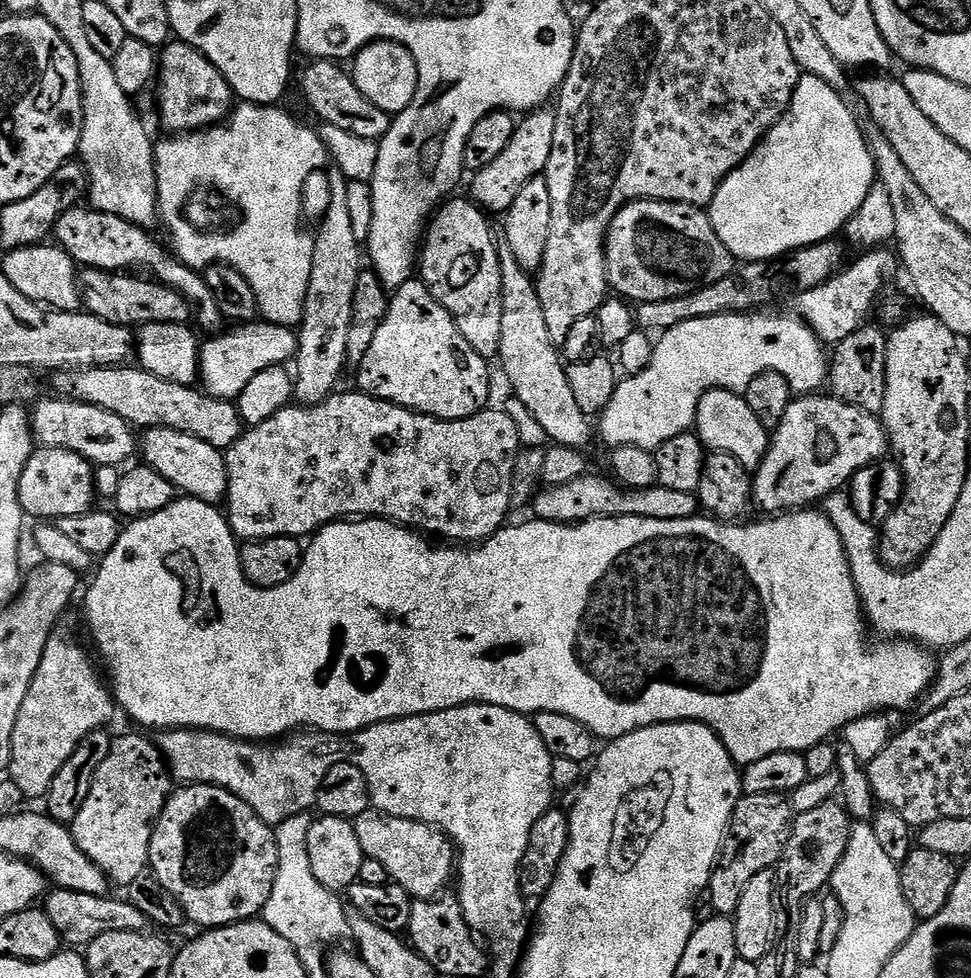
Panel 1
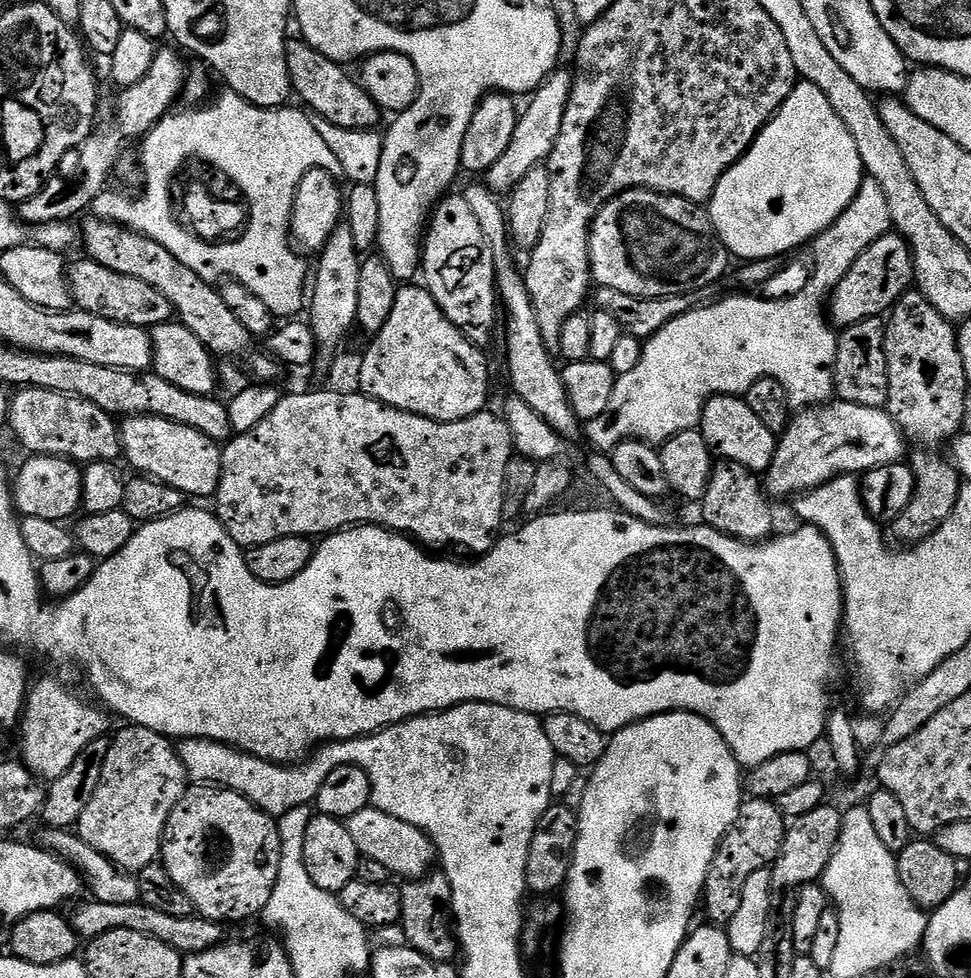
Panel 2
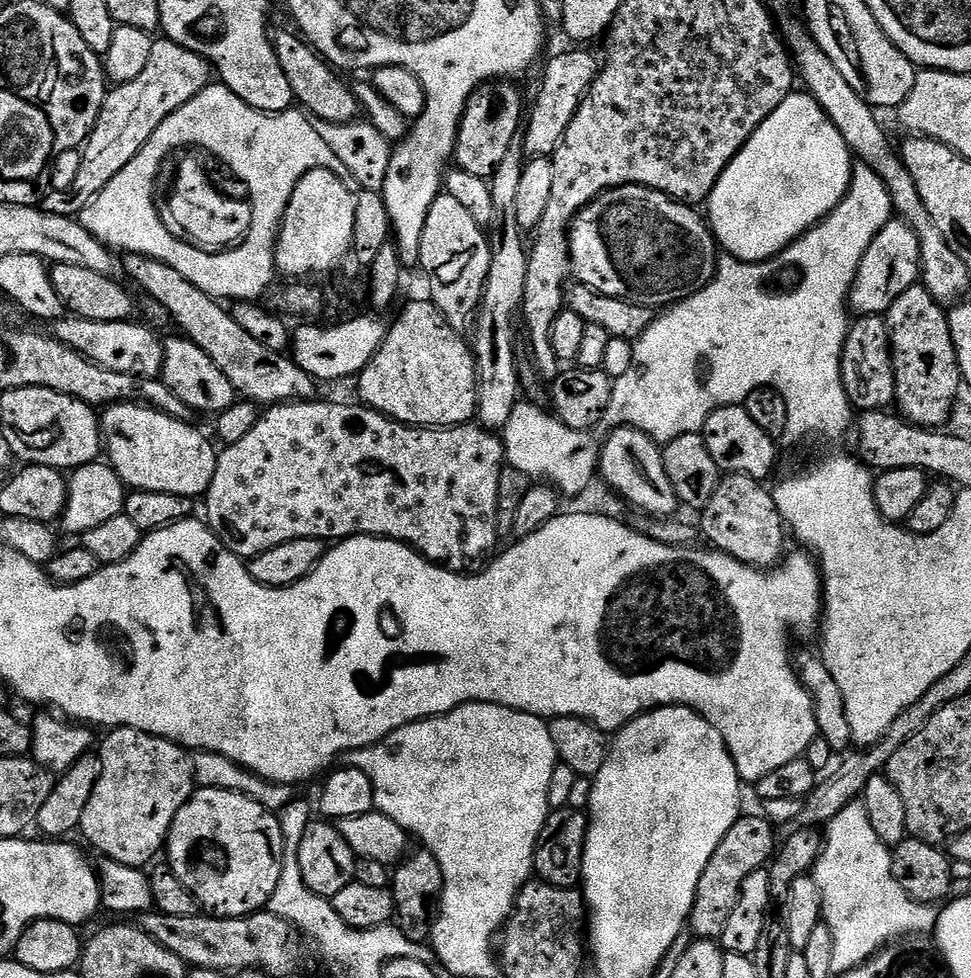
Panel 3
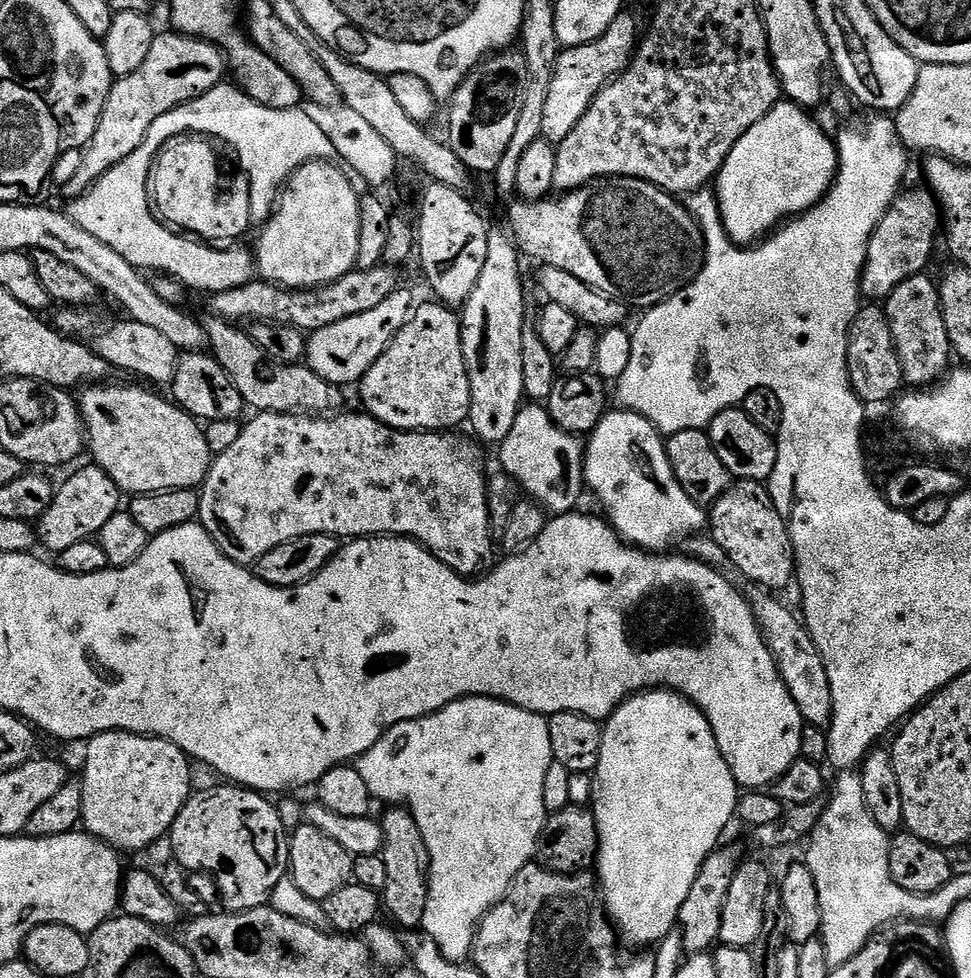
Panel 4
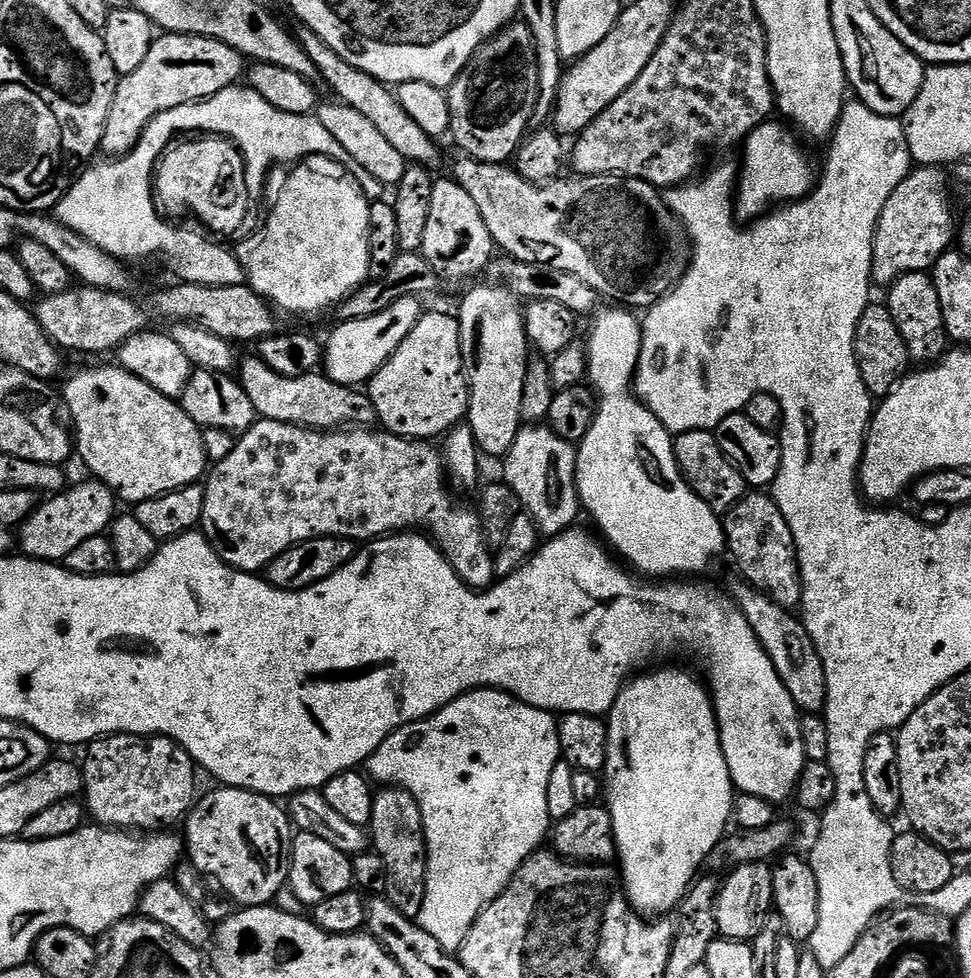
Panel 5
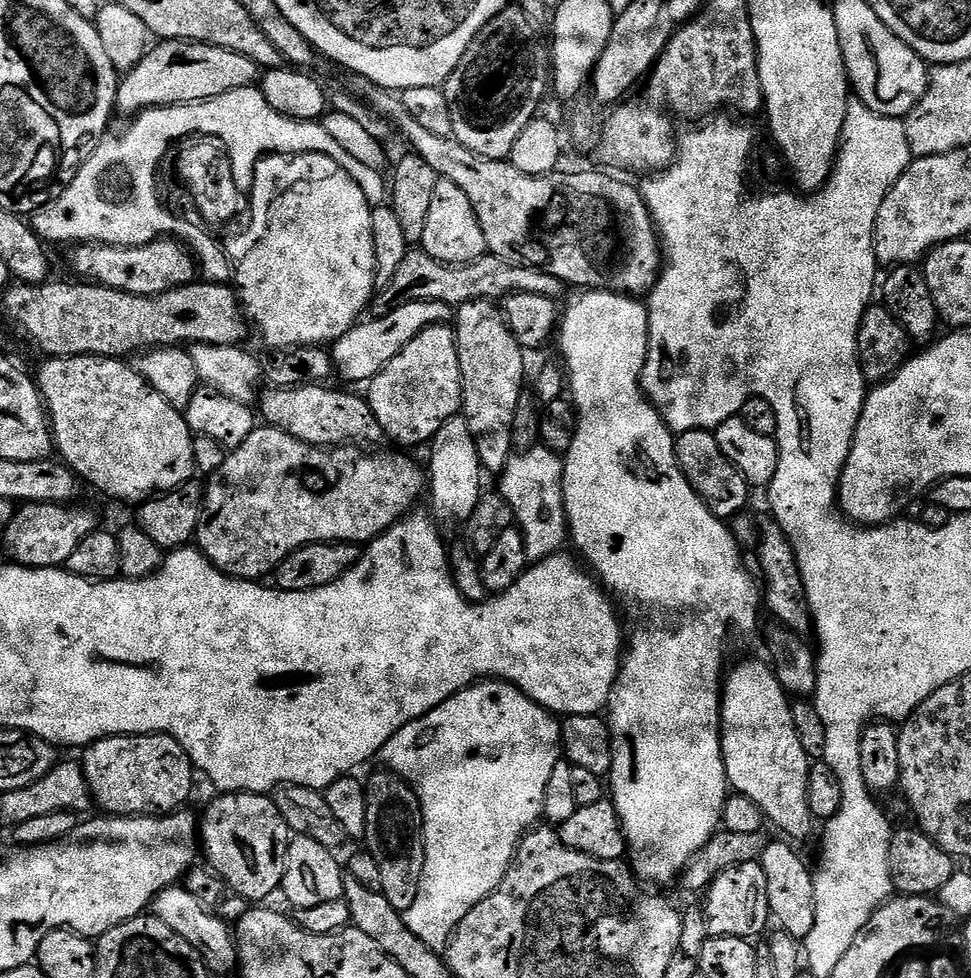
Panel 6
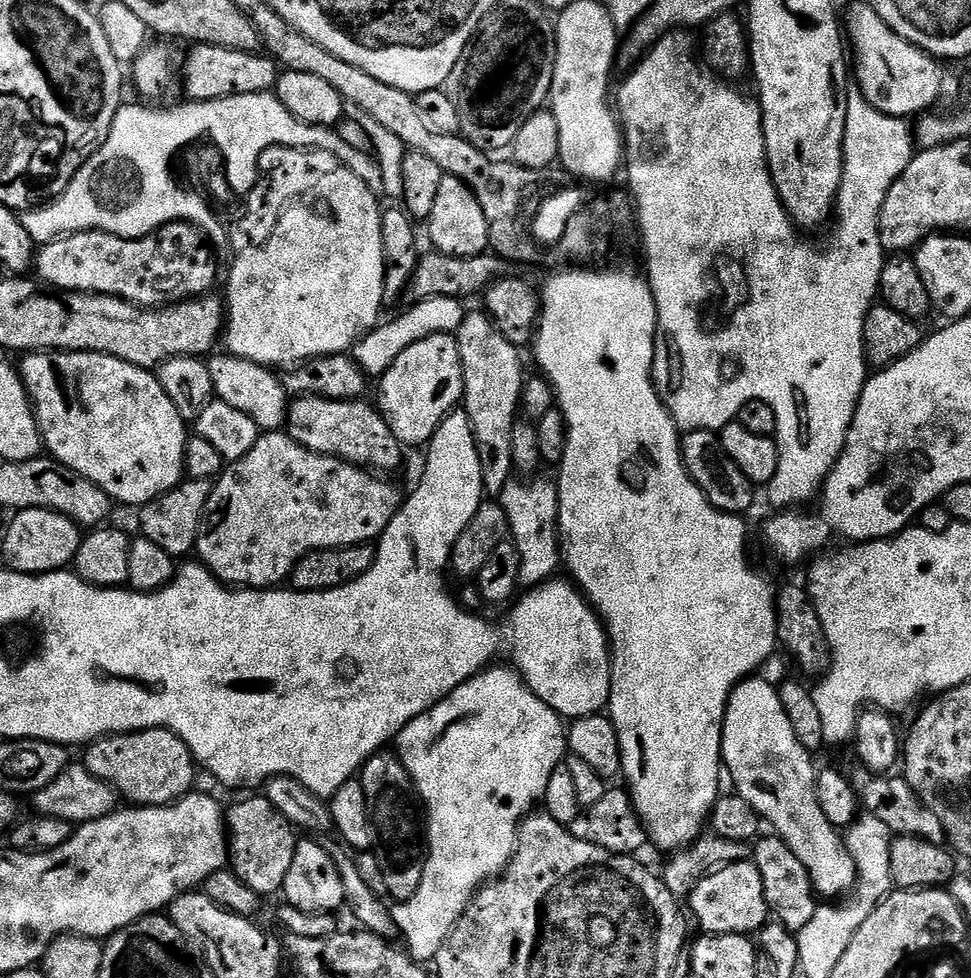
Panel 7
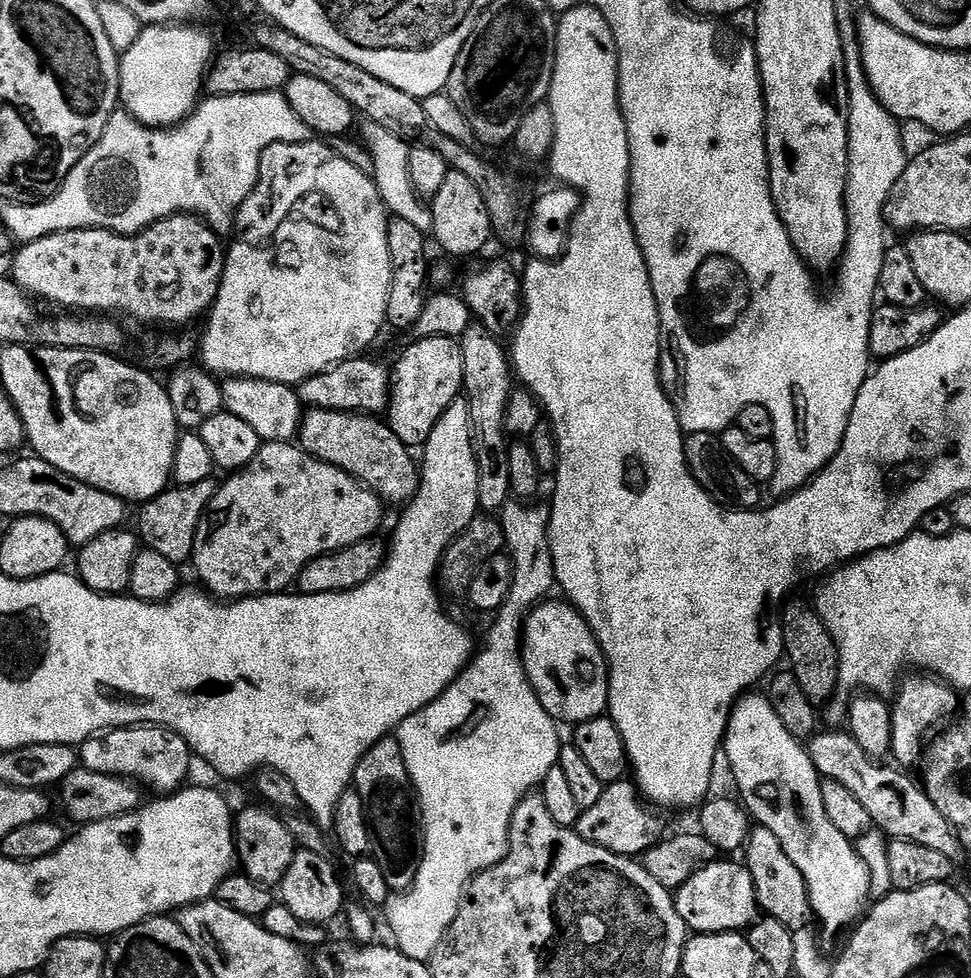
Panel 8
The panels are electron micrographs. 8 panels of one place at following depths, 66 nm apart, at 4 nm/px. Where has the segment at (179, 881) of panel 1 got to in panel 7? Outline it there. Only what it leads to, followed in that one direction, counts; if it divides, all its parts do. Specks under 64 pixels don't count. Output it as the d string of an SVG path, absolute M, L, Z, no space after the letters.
M256 794L227 809L226 856L230 868L242 883L261 898L283 889L290 862L294 862L297 843L298 836L292 825L282 814L278 814L278 810L274 810L274 806L263 795Z

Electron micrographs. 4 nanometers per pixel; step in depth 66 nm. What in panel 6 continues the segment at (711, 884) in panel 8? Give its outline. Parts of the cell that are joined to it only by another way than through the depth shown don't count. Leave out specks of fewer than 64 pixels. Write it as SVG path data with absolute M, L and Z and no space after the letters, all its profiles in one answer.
M746 862L718 874L718 878L714 878L712 885L707 888L704 898L704 919L708 921L708 931L712 936L733 936L751 941L752 936L765 935L764 927L770 924L770 913L766 874L759 862Z

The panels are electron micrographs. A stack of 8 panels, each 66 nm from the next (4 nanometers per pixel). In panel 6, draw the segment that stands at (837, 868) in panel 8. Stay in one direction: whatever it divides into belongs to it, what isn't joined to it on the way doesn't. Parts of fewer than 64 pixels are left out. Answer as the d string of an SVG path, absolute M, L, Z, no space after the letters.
M748 660L727 673L722 684L720 705L720 745L724 751L724 765L728 783L739 795L750 798L764 811L765 817L788 836L808 836L812 832L814 817L808 805L808 769L810 758L798 742L798 730L794 730L792 704L775 671L760 660Z

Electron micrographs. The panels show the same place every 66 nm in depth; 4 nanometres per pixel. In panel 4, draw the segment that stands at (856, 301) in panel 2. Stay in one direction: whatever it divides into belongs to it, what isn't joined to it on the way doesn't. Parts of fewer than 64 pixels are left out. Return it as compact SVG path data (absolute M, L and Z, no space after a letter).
M921 186L913 192L901 191L890 206L890 210L878 222L870 238L870 246L864 263L862 292L869 301L884 302L891 292L906 278L919 276L932 260L932 251L936 248L936 235L942 232L942 209L927 187Z

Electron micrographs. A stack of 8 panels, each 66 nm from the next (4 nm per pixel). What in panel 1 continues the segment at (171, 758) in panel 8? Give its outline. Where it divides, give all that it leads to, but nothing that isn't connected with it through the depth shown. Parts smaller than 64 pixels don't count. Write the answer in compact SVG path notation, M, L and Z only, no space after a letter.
M117 735L110 746L110 754L106 754L106 762L102 762L98 774L94 774L94 786L90 786L90 795L82 810L78 810L78 818L71 822L70 831L74 842L78 842L78 850L82 850L94 866L102 869L113 885L130 885L148 868L152 828L173 791L174 777L157 745L153 741L151 744L144 736Z

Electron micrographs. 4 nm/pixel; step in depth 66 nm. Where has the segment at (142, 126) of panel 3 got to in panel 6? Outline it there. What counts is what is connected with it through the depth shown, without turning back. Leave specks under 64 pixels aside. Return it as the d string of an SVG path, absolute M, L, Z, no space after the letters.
M166 40L149 47L148 53L134 66L134 70L123 73L116 85L116 112L119 115L135 117L145 108L165 108L171 104L195 104L197 100L209 100L215 96L226 94L230 90L250 88L257 83L262 69L246 54L238 54L234 50L219 48L213 44L195 44L193 40Z

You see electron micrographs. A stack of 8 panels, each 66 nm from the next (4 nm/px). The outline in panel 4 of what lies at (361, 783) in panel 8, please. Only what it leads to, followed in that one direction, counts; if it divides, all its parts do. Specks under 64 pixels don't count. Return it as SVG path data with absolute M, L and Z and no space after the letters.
M392 806L385 812L388 813L380 820L385 842L382 855L386 862L386 886L382 893L382 908L387 915L389 912L404 930L416 930L424 923L430 854L426 850L422 830L418 830L418 822L414 822L407 808Z

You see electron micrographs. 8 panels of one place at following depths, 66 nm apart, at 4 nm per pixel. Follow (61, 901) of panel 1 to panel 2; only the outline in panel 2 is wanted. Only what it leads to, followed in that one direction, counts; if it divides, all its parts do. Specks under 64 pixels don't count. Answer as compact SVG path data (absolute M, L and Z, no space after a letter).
M89 899L87 903L77 903L76 913L71 913L70 916L72 931L84 942L98 938L102 934L110 934L110 930L134 930L137 934L146 934L146 938L158 938L158 942L166 942L166 946L170 946L175 952L191 954L215 948L225 939L224 932L220 929L223 927L215 920L205 920L203 916L193 914L176 918L164 914L162 909L154 909L141 902L114 906L111 902Z

